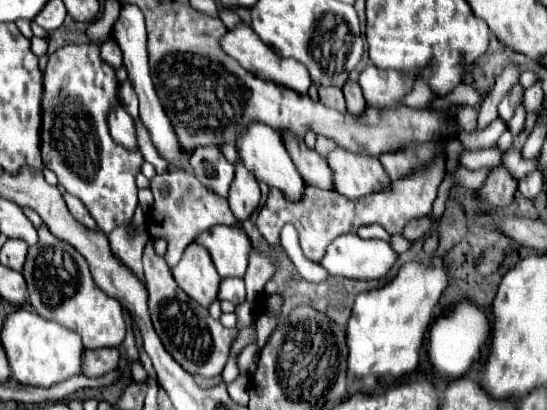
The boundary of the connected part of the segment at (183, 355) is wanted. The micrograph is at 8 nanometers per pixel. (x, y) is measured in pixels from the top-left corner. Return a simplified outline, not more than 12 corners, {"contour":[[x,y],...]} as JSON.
{"contour":[[152,239],[142,263],[152,325],[192,375],[220,375],[238,329],[176,285]]}

